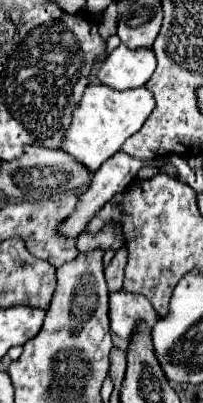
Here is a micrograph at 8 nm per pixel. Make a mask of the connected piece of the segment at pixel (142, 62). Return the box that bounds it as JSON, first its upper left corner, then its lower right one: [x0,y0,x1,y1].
[97,45,157,91]

